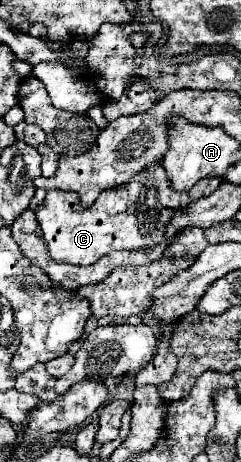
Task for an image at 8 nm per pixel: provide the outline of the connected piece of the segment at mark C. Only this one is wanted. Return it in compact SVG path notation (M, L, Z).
M157 163L147 167L147 171L141 171L131 183L103 191L97 201L87 209L79 205L73 191L51 189L47 191L45 201L37 207L35 215L43 229L43 239L51 259L55 259L57 263L85 267L99 261L105 253L109 253L109 249L139 251L155 247L155 231L165 231L167 219L171 223L177 213L173 209L173 201L179 199L179 207L185 209L193 201L199 201L201 197L213 193L219 183L221 179L207 177L191 187L191 191L175 193L169 189L169 179L163 165Z

